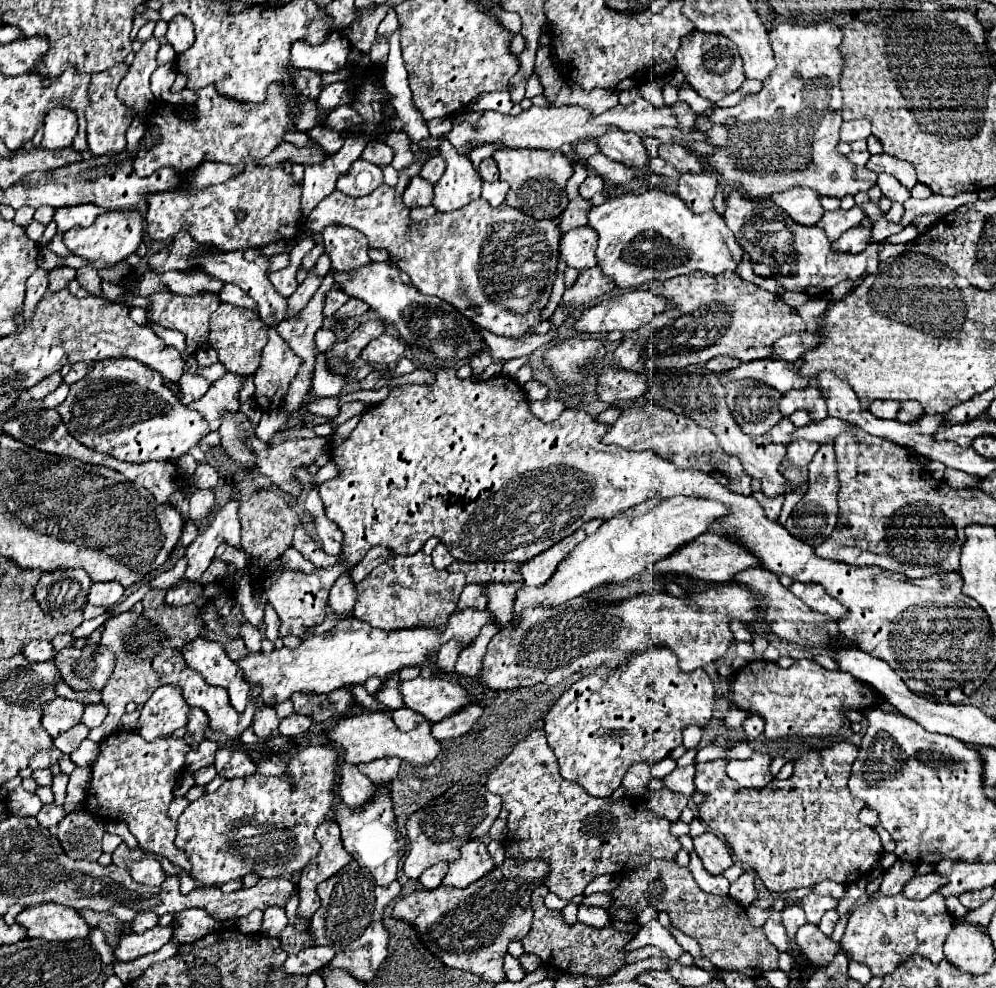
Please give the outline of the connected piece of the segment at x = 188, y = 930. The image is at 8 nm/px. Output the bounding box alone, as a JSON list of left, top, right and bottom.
[171,909,219,943]

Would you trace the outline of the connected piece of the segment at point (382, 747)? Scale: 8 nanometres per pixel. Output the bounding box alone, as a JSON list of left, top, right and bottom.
[327,711,441,765]

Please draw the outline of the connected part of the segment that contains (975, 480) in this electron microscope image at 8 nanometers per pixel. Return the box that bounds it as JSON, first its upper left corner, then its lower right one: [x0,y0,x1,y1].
[945,467,979,489]

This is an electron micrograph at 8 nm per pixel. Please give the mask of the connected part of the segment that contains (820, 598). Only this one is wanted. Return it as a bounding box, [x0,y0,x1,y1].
[789,581,847,619]

